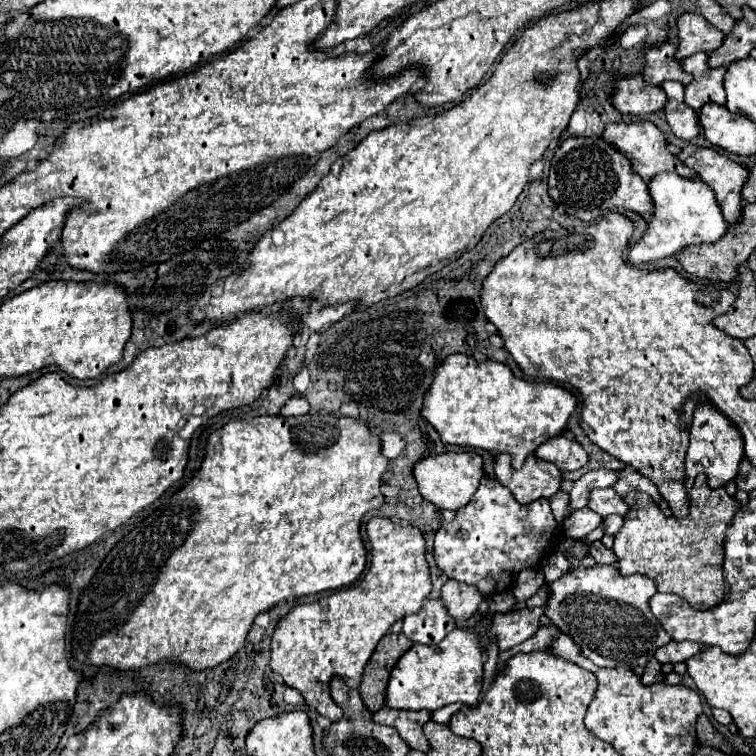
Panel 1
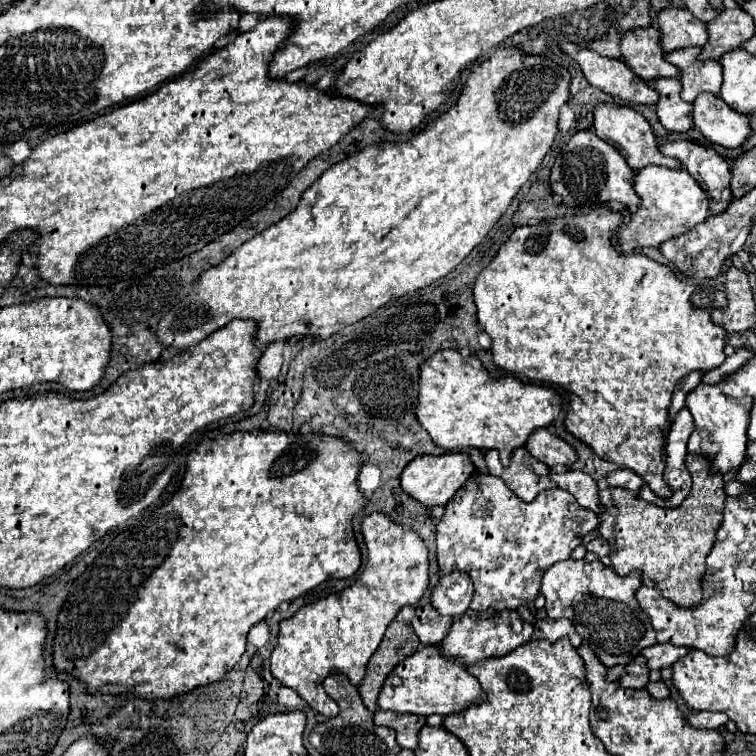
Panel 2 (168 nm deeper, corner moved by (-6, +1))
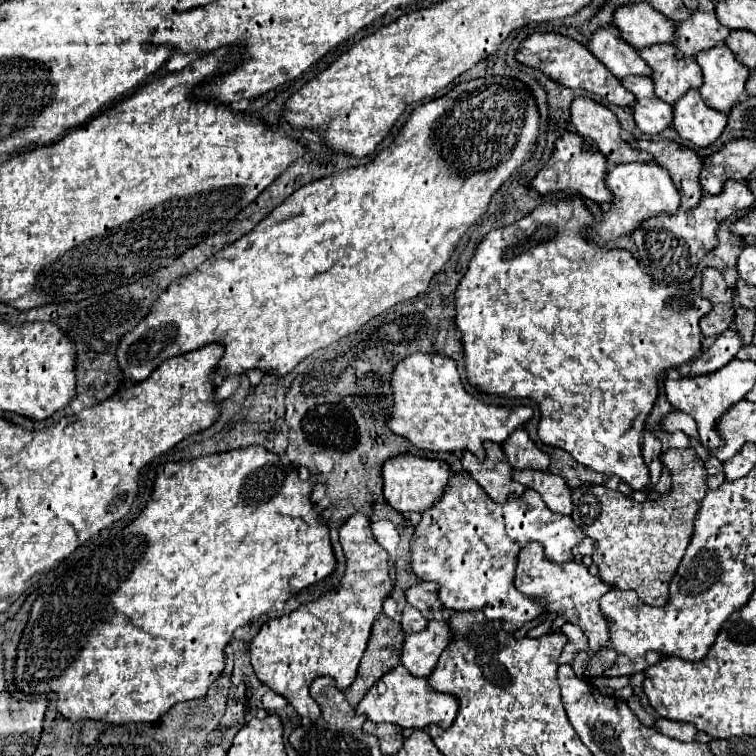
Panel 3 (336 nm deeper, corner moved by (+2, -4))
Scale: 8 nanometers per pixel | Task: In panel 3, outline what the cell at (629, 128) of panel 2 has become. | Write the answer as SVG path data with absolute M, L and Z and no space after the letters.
M577 97L571 103L571 123L577 129L577 133L583 137L583 141L591 147L595 147L599 153L603 153L603 157L611 163L611 165L619 165L619 163L647 163L653 161L653 157L647 151L639 151L629 147L623 139L621 139L621 127L619 127L619 119L601 103L587 99L587 97Z

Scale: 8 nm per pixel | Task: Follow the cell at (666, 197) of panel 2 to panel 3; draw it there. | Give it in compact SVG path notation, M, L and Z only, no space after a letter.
M649 161L649 163L621 163L621 165L611 165L607 169L607 175L605 175L605 185L611 189L613 193L613 199L611 199L611 205L609 205L609 211L603 211L603 221L599 221L595 227L591 227L587 231L589 235L589 241L597 243L597 245L605 245L607 241L613 241L621 235L631 235L635 227L641 225L641 221L653 217L653 215L659 215L661 211L665 213L677 213L679 211L679 193L667 173L667 169L663 169L661 165Z

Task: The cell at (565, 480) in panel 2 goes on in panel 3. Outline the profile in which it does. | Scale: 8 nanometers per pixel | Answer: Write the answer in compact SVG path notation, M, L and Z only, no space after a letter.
M525 469L525 471L513 471L513 479L529 489L535 489L551 511L571 515L571 511L573 511L571 489L567 489L567 483L563 481L563 477L551 475L549 471Z

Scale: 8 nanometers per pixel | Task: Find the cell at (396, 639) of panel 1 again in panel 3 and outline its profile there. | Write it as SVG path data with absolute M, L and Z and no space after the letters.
M379 613L371 629L365 655L359 663L357 681L353 681L353 685L343 691L345 699L353 707L363 699L363 695L373 687L375 681L379 681L387 671L391 671L401 663L403 639L405 639L405 633L401 625L389 619L387 615Z

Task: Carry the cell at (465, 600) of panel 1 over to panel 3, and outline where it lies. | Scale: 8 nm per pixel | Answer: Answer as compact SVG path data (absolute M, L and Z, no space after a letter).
M417 583L405 591L405 601L421 611L425 619L433 619L435 611L441 609L437 599L437 585L435 583Z

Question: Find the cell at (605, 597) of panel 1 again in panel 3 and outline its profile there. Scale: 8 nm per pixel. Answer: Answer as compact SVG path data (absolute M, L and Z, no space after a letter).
M535 541L531 545L525 545L519 551L517 569L515 569L515 587L525 595L545 599L549 613L561 615L569 623L579 625L581 631L585 633L585 637L589 639L591 651L601 651L611 645L609 629L607 629L609 625L607 625L607 621L603 621L605 617L601 615L601 609L599 609L599 597L603 593L607 593L611 587L605 585L599 577L591 575L583 563L577 563L577 561L569 561L563 565L551 563L551 561L547 561L547 557L543 557L543 545L539 545Z

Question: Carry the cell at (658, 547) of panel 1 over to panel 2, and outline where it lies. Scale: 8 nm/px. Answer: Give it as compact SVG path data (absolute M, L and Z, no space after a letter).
M687 454L687 468L693 476L693 488L679 508L659 508L625 488L605 488L599 492L607 512L601 514L599 532L609 542L611 566L619 576L641 570L643 584L661 590L665 598L683 608L695 608L703 602L705 558L715 544L715 532L723 522L725 482L721 474L709 474L703 456Z

